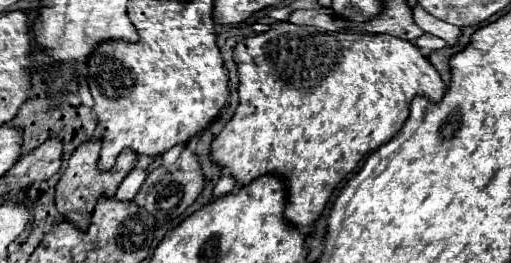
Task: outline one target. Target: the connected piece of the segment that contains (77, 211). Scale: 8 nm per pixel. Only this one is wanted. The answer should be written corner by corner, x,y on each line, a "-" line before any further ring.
88,140
88,142
84,142
84,144
80,144
80,146
72,152
70,164
68,164
68,168
64,170
64,174
62,174
62,178
58,180
58,184
56,184
56,208
58,208
58,212
60,212
66,220
74,222
80,230
86,230
86,228
88,228
88,224
90,224
90,214
92,214
98,198
104,196
104,194
106,194
106,196
114,196
118,184
120,184
120,182
124,180
124,176
134,168
134,164
136,164
136,160
138,160
136,152
124,150
124,152
118,156
114,168
102,172
102,170
98,170
98,166
96,166
96,162
98,162
98,152
100,152
100,142
98,142
98,140
96,140
96,142
94,142
94,140

